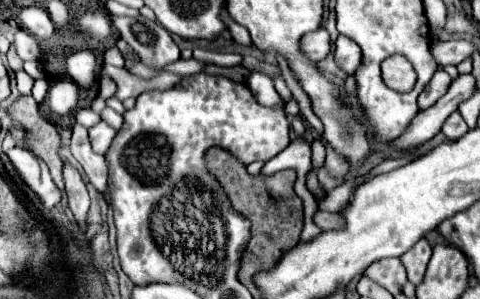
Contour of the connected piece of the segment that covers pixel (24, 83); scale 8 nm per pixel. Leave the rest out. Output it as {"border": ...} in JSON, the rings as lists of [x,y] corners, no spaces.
{"border":[[[22,70],[22,72],[16,72],[16,82],[18,82],[18,90],[20,90],[20,94],[28,96],[28,94],[30,94],[30,90],[32,90],[34,78],[32,78],[32,76],[28,76],[28,74]]]}

